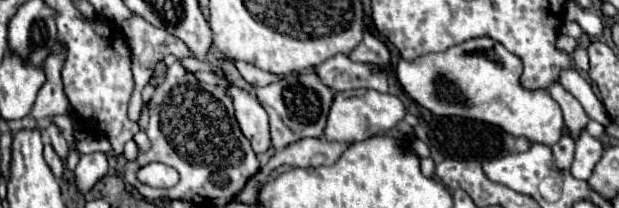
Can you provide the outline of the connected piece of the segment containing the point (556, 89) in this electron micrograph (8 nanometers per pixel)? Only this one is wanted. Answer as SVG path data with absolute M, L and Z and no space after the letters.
M554 83L550 85L548 93L552 95L554 101L558 101L560 109L562 109L562 115L564 115L564 123L566 127L570 129L570 135L574 141L578 141L580 133L586 129L586 125L590 123L590 117L588 113L584 111L584 107L580 105L580 101L576 97L572 97L560 83Z

